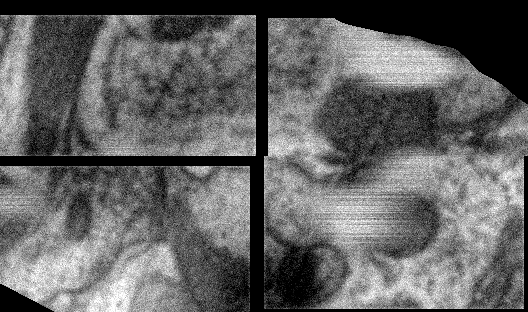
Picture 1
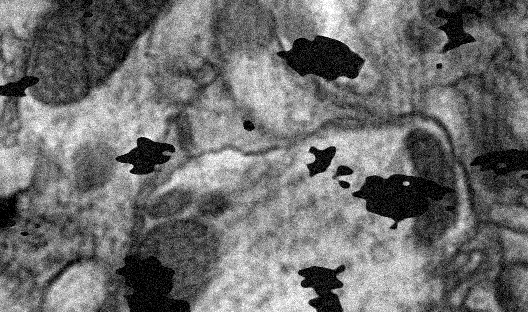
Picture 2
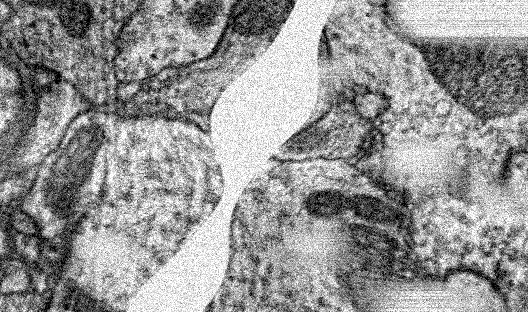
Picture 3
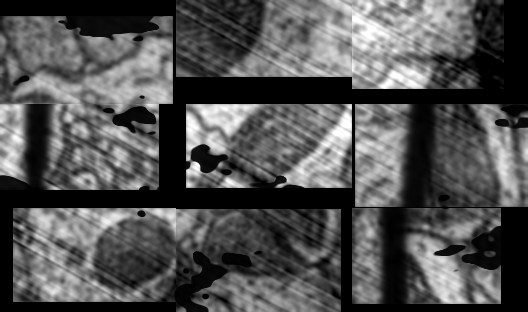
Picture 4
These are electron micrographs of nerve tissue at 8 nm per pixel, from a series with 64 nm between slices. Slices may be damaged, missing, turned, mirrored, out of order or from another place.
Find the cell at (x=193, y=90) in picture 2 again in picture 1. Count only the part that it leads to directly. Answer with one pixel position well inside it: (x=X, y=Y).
(x=305, y=275)

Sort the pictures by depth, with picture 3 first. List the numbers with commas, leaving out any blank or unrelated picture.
3, 2, 4, 1

